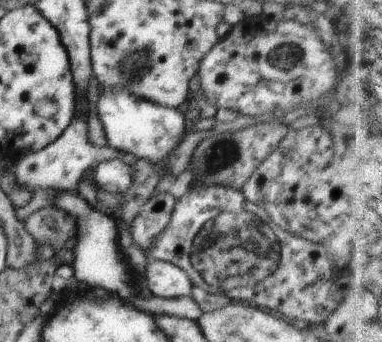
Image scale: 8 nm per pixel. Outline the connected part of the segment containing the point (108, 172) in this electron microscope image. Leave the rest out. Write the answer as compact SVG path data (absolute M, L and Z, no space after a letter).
M120 157L102 161L94 168L94 183L104 192L123 195L132 184L129 168Z

